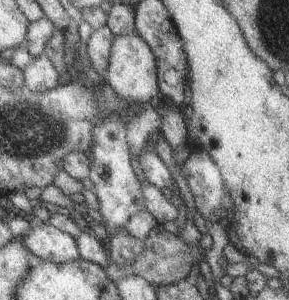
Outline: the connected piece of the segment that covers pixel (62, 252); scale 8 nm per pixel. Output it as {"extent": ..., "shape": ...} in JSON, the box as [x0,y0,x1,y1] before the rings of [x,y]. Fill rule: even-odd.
{"extent":[19,221,80,264],"shape":[[[33,221],[32,228],[19,238],[30,253],[42,260],[64,264],[80,258],[75,238],[50,223]]]}

